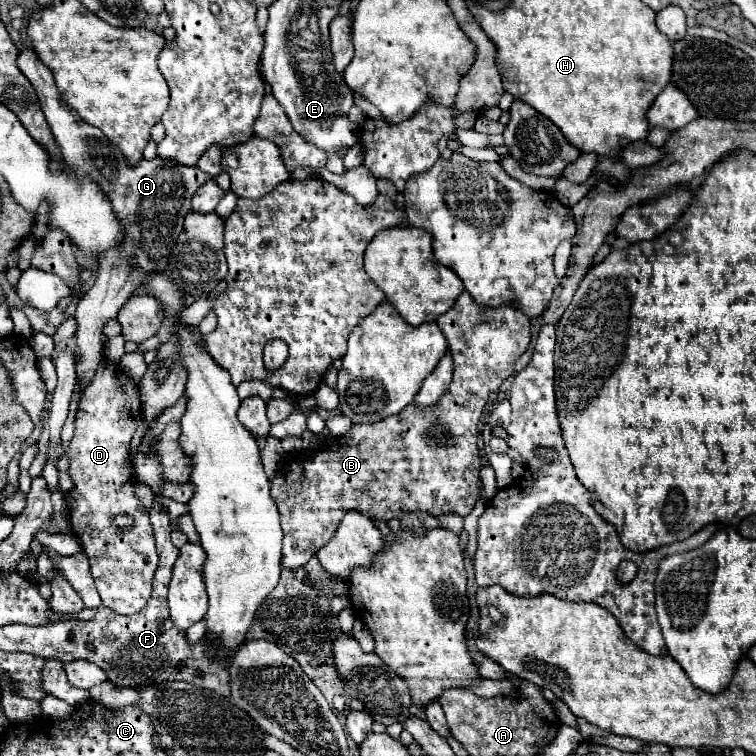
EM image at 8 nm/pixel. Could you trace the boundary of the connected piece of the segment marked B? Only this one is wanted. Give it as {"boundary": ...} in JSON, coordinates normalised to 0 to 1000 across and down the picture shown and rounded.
{"boundary":[[[614,384],[603,402],[577,421],[577,429],[585,434],[585,442],[593,450],[595,471],[601,476],[601,497],[593,516],[574,537],[550,540],[542,534],[521,553],[516,550],[497,561],[468,561],[458,577],[426,587],[423,598],[378,603],[376,616],[360,635],[360,659],[370,675],[370,690],[376,701],[376,749],[402,749],[418,733],[418,728],[439,712],[447,690],[463,672],[508,688],[516,688],[529,675],[561,675],[574,683],[585,677],[603,677],[616,683],[627,672],[630,659],[635,656],[635,595],[630,590],[632,556],[648,521],[656,519],[664,505],[680,495],[683,476],[698,460],[701,421],[693,418],[690,410],[685,410],[680,402],[659,407],[632,405]]]}

